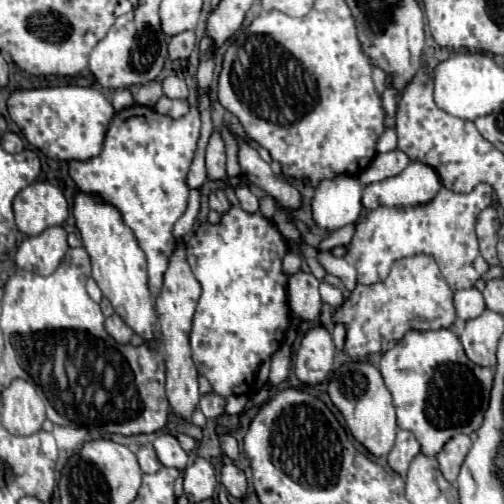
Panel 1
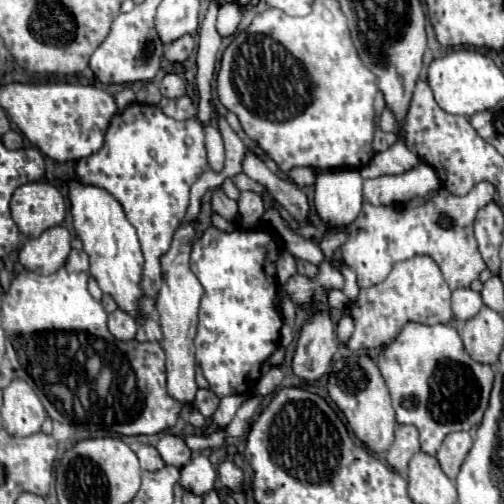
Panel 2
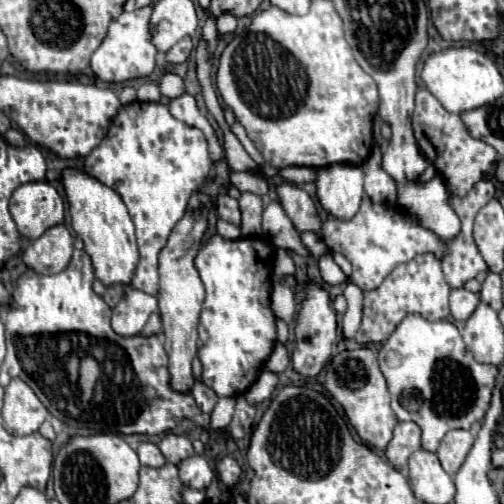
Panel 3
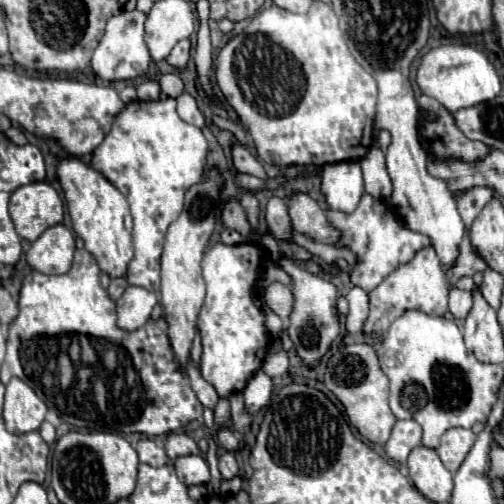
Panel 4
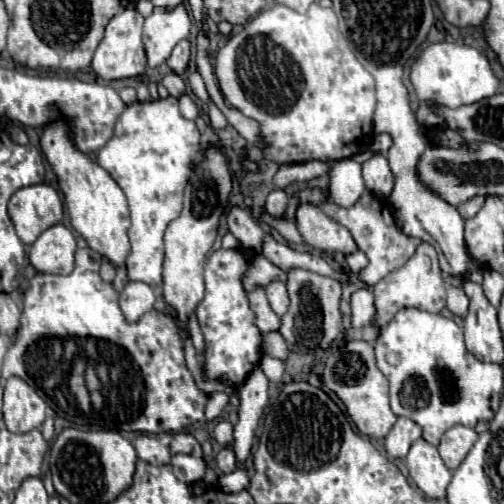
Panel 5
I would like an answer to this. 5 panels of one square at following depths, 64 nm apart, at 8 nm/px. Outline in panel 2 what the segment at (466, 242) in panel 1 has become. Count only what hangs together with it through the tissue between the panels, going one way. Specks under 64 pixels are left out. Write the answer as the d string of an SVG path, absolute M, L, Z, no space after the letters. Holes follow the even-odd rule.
M480 182L466 196L454 196L446 188L440 188L428 200L412 200L400 206L372 206L364 204L360 216L346 226L348 240L342 244L344 262L356 272L358 286L368 288L382 282L396 262L408 260L418 254L426 254L436 260L444 280L452 290L470 288L470 284L486 270L486 264L478 252L474 238L474 218L494 198L494 186ZM450 218L452 226L442 228L442 220Z

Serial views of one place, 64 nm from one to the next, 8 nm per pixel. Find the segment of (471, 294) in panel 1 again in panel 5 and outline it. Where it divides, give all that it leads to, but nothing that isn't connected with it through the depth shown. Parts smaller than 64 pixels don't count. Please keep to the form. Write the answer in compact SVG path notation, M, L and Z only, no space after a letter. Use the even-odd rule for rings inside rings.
M454 286L448 288L448 310L450 310L454 316L460 316L460 318L466 316L468 304L470 304L470 300L468 300L468 296L464 294L462 288L454 288Z

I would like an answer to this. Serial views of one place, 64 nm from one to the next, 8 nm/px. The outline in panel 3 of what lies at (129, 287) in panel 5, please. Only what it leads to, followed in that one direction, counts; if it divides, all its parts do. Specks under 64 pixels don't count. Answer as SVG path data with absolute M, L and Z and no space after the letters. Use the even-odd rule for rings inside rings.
M132 288L112 310L112 330L118 336L136 336L154 310L158 310L156 296Z

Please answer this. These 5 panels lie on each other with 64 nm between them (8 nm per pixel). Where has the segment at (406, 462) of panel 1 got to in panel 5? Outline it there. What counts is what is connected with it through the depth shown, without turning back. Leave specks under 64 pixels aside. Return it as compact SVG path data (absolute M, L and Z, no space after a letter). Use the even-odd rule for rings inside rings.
M398 418L384 440L384 448L392 458L406 458L410 446L422 438L422 428L410 418Z

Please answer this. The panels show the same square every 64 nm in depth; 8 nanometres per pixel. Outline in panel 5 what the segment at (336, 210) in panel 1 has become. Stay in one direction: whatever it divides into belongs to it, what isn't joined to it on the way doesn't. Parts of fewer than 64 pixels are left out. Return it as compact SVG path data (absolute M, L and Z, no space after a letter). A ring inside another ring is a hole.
M352 158L338 160L332 164L328 176L330 176L330 182L328 182L330 200L342 208L354 206L356 200L364 192L364 180L362 180L360 164Z

